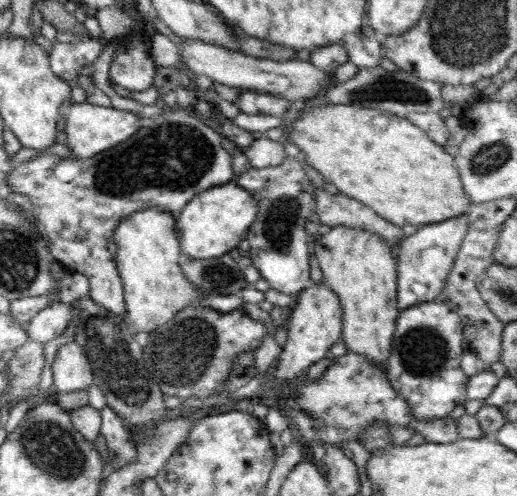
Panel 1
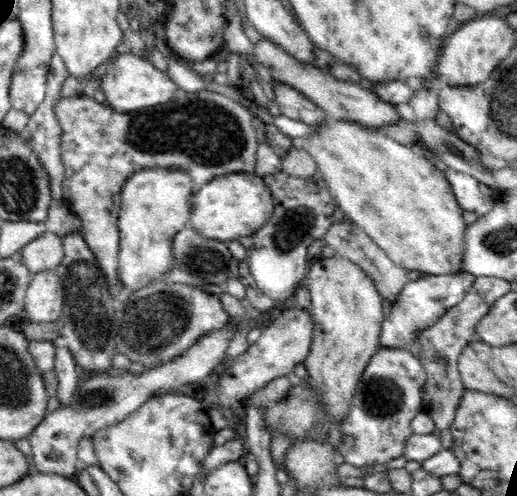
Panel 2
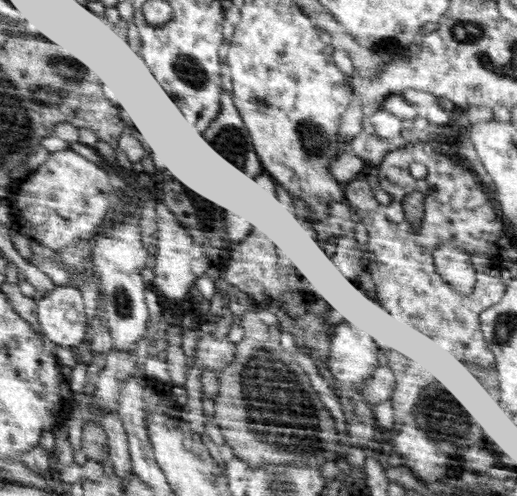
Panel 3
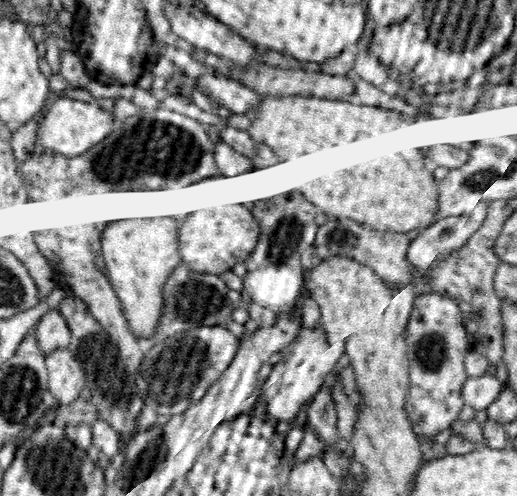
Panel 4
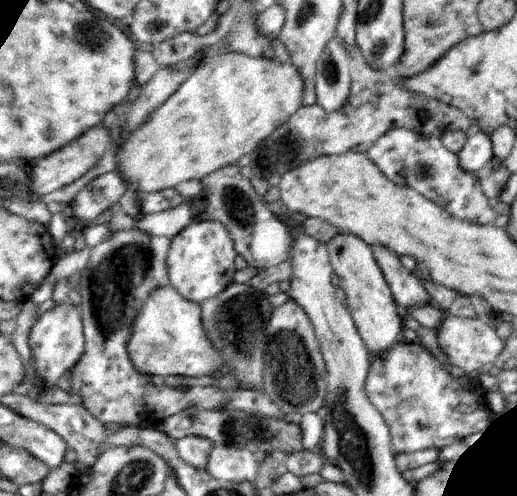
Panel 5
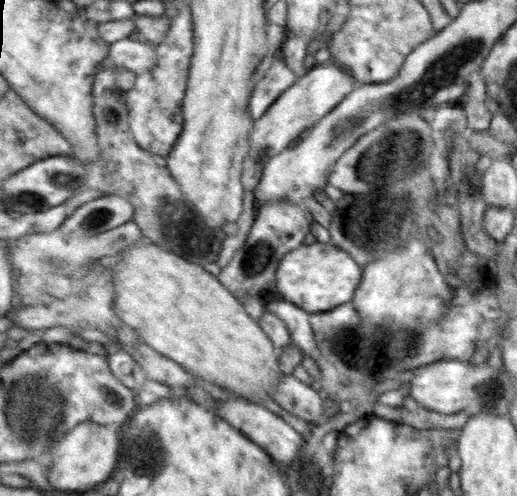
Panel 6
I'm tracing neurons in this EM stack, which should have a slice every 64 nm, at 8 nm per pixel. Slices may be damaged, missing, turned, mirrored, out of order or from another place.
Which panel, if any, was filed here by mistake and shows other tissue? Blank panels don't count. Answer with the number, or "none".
3

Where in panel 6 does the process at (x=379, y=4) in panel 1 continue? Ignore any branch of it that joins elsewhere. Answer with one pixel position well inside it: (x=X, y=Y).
(x=83, y=456)

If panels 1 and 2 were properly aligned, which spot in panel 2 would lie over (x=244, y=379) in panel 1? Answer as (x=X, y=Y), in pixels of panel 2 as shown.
(x=204, y=368)

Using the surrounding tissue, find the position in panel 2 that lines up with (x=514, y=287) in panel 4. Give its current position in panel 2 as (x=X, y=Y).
(x=479, y=366)

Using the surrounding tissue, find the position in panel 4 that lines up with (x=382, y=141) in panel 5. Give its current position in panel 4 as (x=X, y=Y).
(x=432, y=297)

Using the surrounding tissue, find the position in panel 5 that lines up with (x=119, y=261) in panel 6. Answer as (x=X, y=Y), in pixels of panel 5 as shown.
(x=283, y=76)

